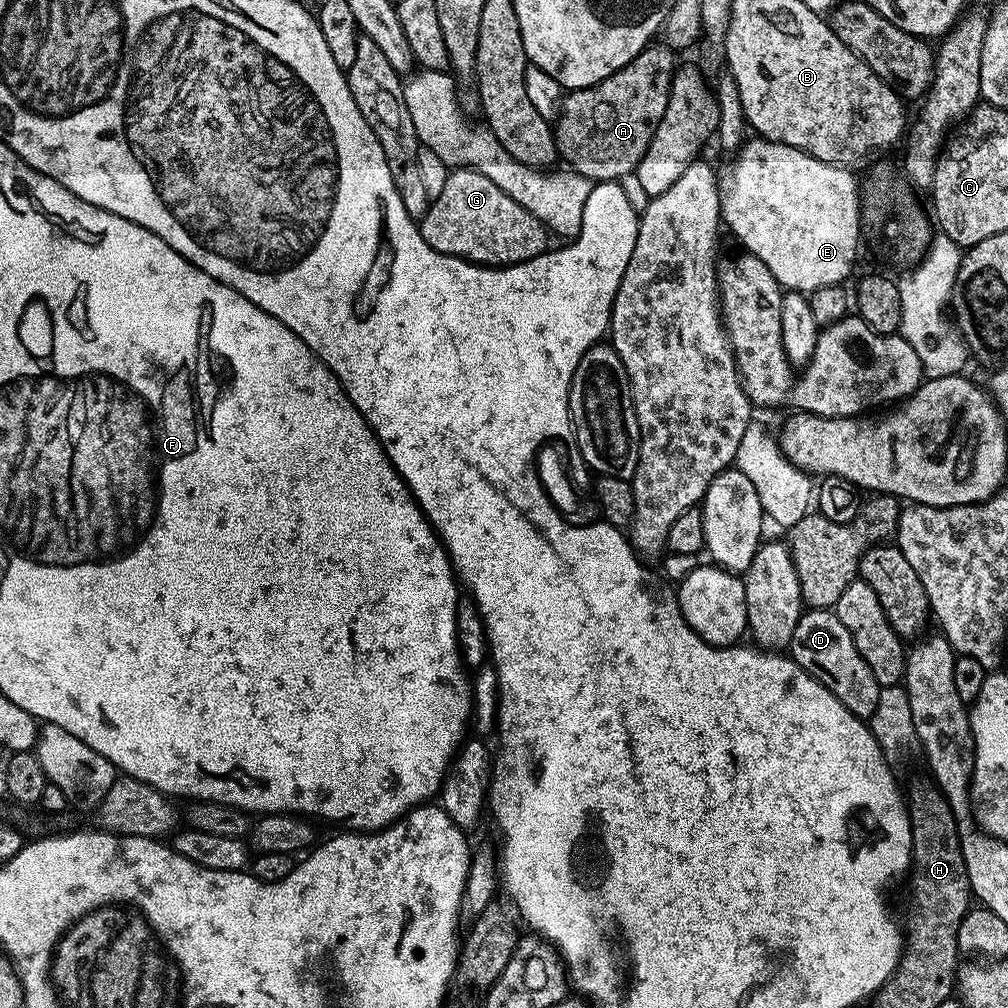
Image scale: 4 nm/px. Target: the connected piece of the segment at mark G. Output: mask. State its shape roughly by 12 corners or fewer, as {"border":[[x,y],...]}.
{"border":[[449,171],[419,225],[431,249],[484,267],[550,246],[488,176]]}

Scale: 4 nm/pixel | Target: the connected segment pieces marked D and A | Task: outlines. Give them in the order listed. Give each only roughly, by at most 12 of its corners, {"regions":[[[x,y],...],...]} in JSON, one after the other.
{"regions":[[[808,608],[790,655],[850,714],[882,685],[832,608]],[[656,42],[561,99],[556,151],[622,181],[654,138],[678,69]]]}

